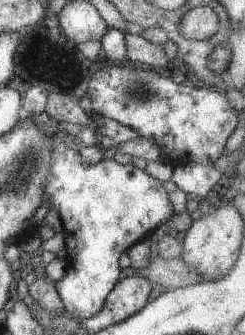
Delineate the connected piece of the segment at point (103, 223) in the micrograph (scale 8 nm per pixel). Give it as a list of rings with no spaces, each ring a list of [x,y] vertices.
[[[50,124],[43,126],[52,138],[53,164],[46,180],[44,196],[48,208],[57,211],[61,217],[64,228],[64,249],[66,250],[65,275],[54,283],[58,295],[64,304],[67,314],[78,319],[88,319],[95,316],[105,306],[105,299],[109,292],[119,282],[119,258],[128,248],[141,242],[157,228],[163,226],[173,216],[173,205],[169,201],[167,191],[162,182],[154,176],[147,174],[143,169],[138,169],[131,163],[121,165],[116,163],[109,155],[95,165],[83,164],[78,148],[71,140],[63,136]]]

